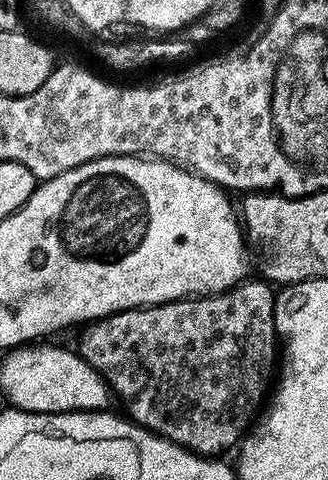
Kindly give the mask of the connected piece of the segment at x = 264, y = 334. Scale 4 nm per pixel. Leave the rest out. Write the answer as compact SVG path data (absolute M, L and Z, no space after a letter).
M244 280L238 286L233 287L231 291L222 294L178 298L175 302L162 302L156 306L141 306L137 310L122 310L116 314L110 314L108 318L100 318L84 329L87 331L79 338L77 353L100 374L110 387L110 393L116 399L119 397L123 401L123 406L127 409L125 411L126 417L134 422L136 426L142 426L150 430L151 433L159 435L160 438L168 438L170 442L177 443L177 445L182 446L185 450L190 450L193 454L200 456L222 455L219 454L222 450L227 450L230 446L232 448L238 447L241 439L248 433L253 419L260 413L261 407L268 397L269 387L272 385L273 375L277 370L276 291L269 281L251 281Z

